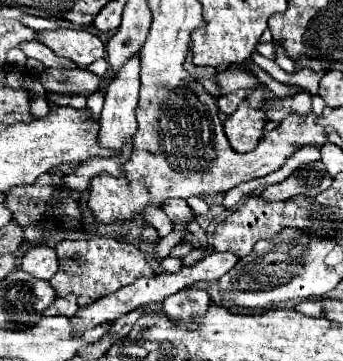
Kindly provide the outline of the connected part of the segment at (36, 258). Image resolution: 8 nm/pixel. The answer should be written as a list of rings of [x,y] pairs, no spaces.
[[[34,245],[24,253],[20,269],[26,273],[32,273],[32,277],[52,279],[54,273],[58,271],[56,251],[46,245]]]

